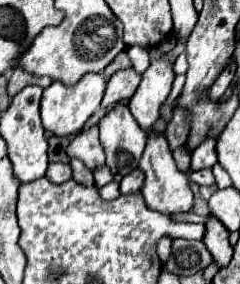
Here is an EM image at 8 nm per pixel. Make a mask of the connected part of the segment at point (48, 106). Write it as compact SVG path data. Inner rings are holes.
M85 74L77 84L73 86L65 86L61 82L53 82L49 88L43 90L43 98L41 98L41 120L43 126L57 134L57 136L69 136L69 134L77 134L81 132L83 124L91 118L91 114L99 108L103 92L107 86L107 78L103 74Z

